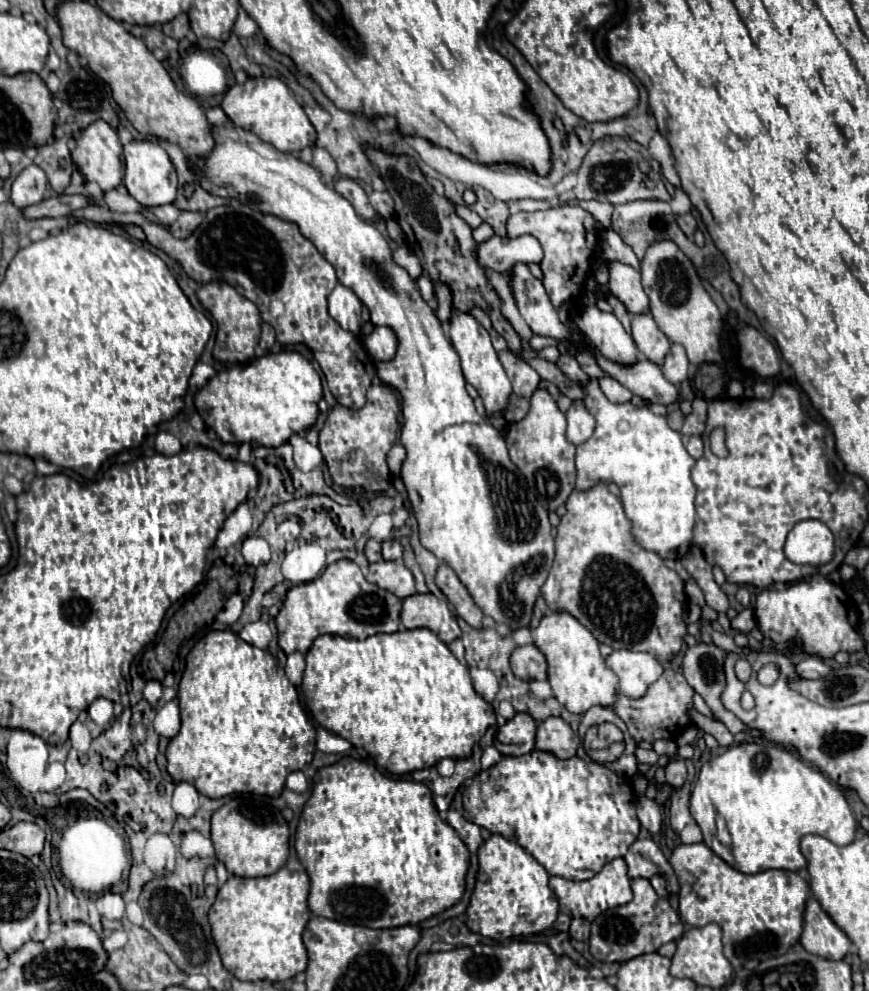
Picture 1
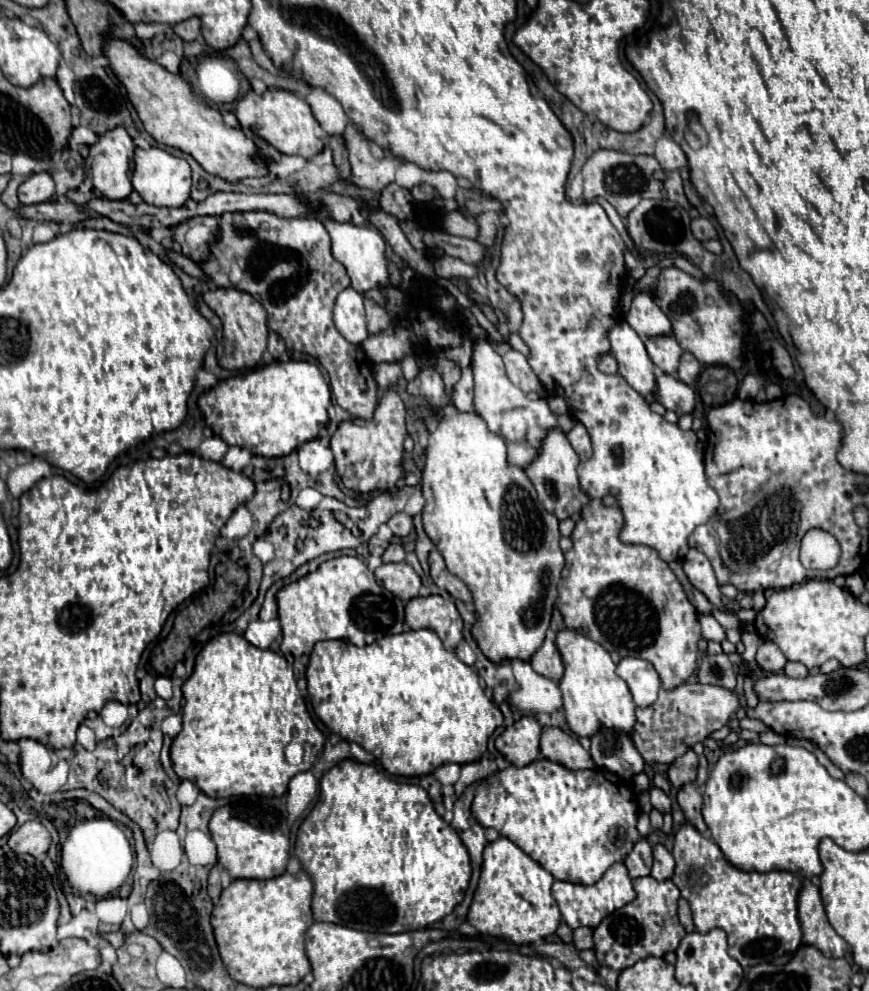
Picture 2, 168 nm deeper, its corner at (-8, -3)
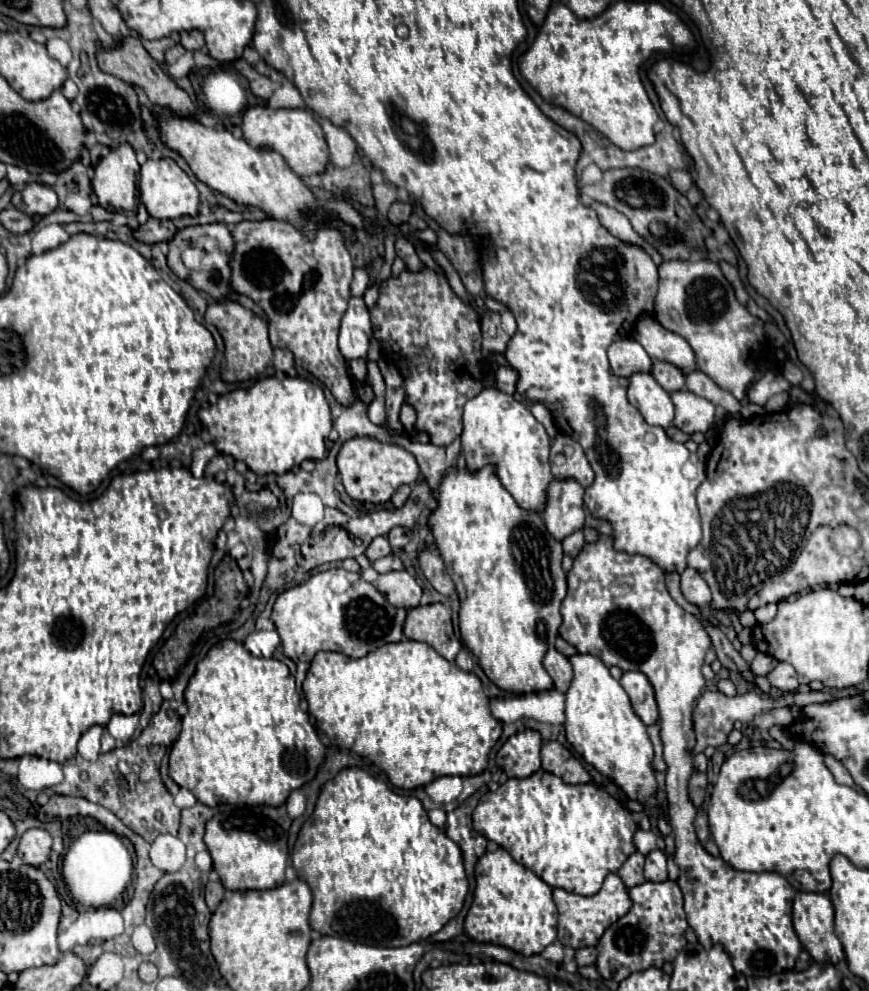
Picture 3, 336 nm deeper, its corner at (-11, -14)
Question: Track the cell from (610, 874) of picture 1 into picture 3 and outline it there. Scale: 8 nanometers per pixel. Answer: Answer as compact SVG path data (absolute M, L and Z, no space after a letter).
M609 874L601 886L601 890L593 896L579 896L567 890L553 890L553 900L559 912L559 926L557 926L557 940L563 946L571 948L585 948L585 946L597 946L603 932L615 924L621 916L625 916L631 908L631 898L627 894L625 884L619 880L617 874Z

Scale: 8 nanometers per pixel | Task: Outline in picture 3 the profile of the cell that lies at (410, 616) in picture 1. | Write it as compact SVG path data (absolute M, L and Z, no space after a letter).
M443 604L417 606L407 612L403 634L409 640L425 642L433 646L449 662L455 660L461 650L461 642L455 638L451 624L451 610Z

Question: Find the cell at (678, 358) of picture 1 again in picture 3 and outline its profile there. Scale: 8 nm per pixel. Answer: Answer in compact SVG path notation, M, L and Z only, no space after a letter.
M695 370L691 374L687 374L687 390L713 402L715 406L725 408L729 414L737 414L739 412L739 402L735 400L735 396L731 396L727 390L719 388L709 376L705 376L701 370Z

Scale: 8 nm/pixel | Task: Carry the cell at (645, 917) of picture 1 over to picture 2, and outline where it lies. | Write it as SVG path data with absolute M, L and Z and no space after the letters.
M640 877L634 879L636 899L616 913L608 915L596 929L594 929L594 953L600 965L612 969L626 969L632 967L636 961L644 957L664 957L668 951L676 951L686 929L680 925L676 907L680 891L672 881L656 881L654 877Z

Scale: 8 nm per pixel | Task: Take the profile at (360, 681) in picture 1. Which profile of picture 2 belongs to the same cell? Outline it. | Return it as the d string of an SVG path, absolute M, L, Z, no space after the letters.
M430 629L386 635L370 645L356 647L348 641L318 641L306 671L308 695L322 723L346 741L370 751L390 775L426 775L444 763L472 763L486 751L488 737L502 725L500 709L484 695L474 667L462 663L454 651L444 649Z

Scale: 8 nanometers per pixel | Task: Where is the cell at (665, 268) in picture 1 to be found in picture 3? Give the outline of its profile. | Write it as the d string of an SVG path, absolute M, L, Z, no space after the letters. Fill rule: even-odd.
M709 258L663 262L659 266L659 288L657 288L657 296L655 296L655 318L663 328L683 336L689 342L689 346L693 348L693 352L697 356L697 366L701 372L705 372L711 380L715 380L723 390L731 392L737 400L745 398L747 386L755 378L755 360L761 352L761 342L765 342L765 338L767 338L765 324L761 326L761 320L757 316L751 316L749 310L743 304L739 304L739 300L735 298L733 286L727 282L727 278L723 276L717 262L713 262ZM671 310L675 310L679 314L679 322L673 320L673 316L669 314Z

